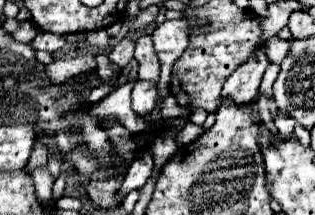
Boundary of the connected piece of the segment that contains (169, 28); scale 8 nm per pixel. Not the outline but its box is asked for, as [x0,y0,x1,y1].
[151,18,189,97]

